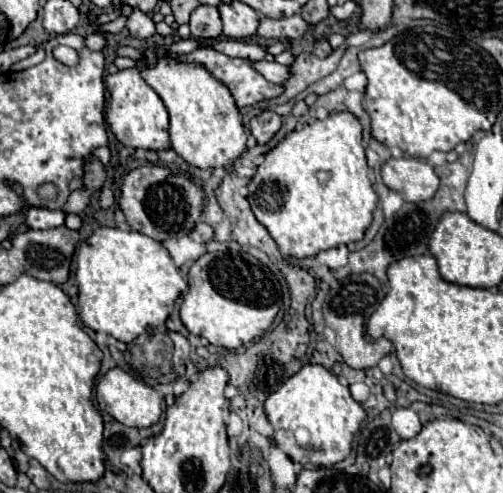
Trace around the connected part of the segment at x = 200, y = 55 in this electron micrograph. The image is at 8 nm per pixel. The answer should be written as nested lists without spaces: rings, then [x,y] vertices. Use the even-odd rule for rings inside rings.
[[[196,49],[188,55],[178,55],[174,53],[174,59],[180,59],[182,63],[198,63],[198,65],[204,65],[208,69],[208,73],[212,73],[212,77],[216,77],[222,85],[226,85],[238,105],[238,109],[242,107],[248,107],[248,105],[256,105],[260,101],[266,101],[266,99],[274,99],[274,97],[280,97],[280,93],[284,93],[284,85],[274,85],[270,81],[266,81],[254,67],[252,67],[252,61],[248,59],[234,59],[234,57],[228,57],[224,53],[218,53],[214,49]]]

